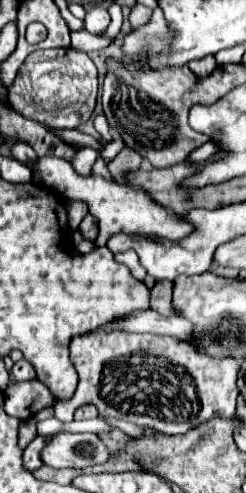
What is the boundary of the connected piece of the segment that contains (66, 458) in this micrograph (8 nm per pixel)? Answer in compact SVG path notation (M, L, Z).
M60 433L42 451L42 461L54 469L86 469L106 463L110 451L94 433Z

